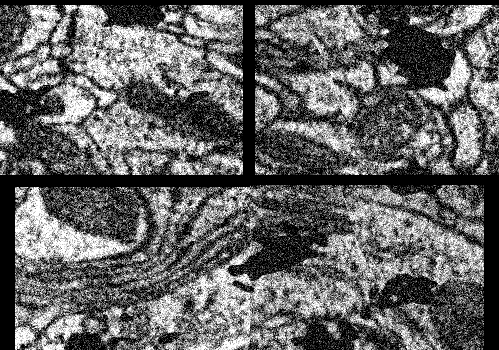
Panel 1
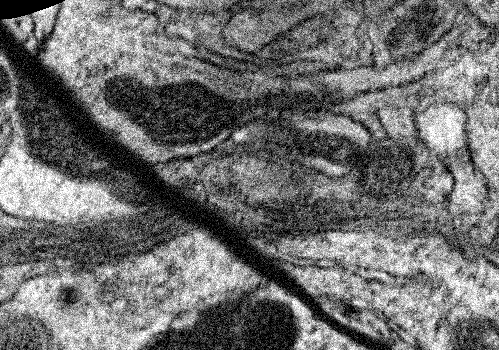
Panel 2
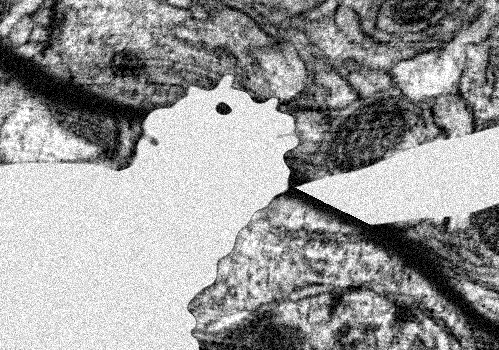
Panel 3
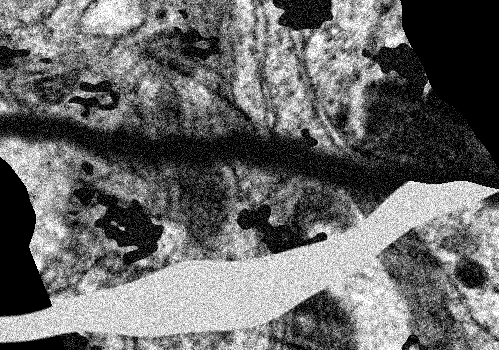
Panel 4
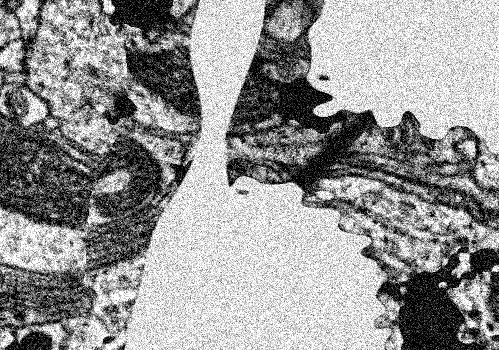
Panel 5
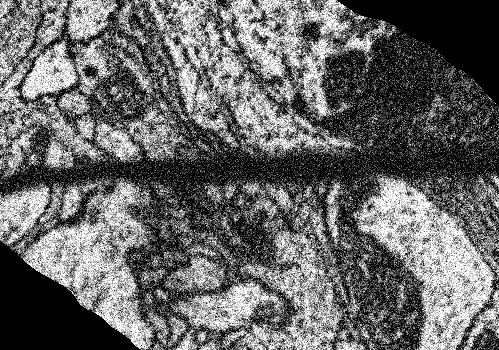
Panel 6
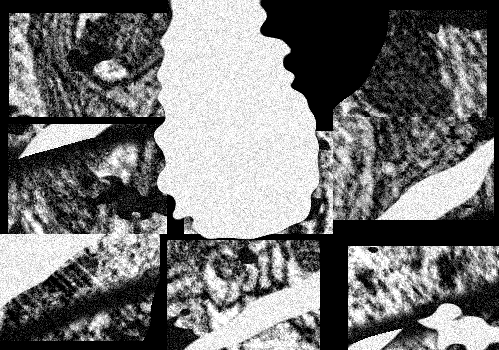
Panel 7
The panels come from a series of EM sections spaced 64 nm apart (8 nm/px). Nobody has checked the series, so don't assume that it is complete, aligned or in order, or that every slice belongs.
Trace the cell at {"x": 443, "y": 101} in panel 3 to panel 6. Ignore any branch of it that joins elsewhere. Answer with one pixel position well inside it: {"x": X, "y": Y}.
{"x": 90, "y": 11}

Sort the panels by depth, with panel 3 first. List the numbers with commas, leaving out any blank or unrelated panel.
3, 1, 7, 2, 5, 4, 6

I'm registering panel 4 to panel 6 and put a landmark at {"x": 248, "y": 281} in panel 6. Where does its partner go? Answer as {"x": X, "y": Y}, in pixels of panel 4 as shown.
{"x": 182, "y": 222}

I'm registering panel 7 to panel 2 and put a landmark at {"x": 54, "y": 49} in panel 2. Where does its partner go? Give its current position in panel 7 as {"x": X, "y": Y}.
{"x": 290, "y": 334}

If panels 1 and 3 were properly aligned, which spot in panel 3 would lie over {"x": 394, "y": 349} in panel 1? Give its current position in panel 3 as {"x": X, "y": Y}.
{"x": 414, "y": 316}

